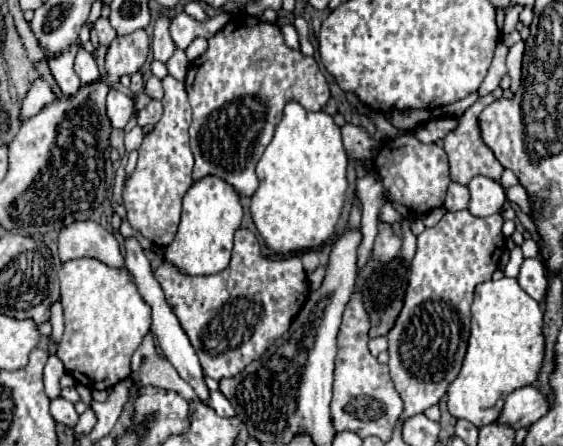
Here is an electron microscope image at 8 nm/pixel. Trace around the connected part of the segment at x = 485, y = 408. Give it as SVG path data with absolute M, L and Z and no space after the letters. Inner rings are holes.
M505 276L477 286L471 312L469 348L459 376L447 390L447 408L455 418L465 418L481 428L501 416L511 392L537 380L545 358L543 310L515 278Z

